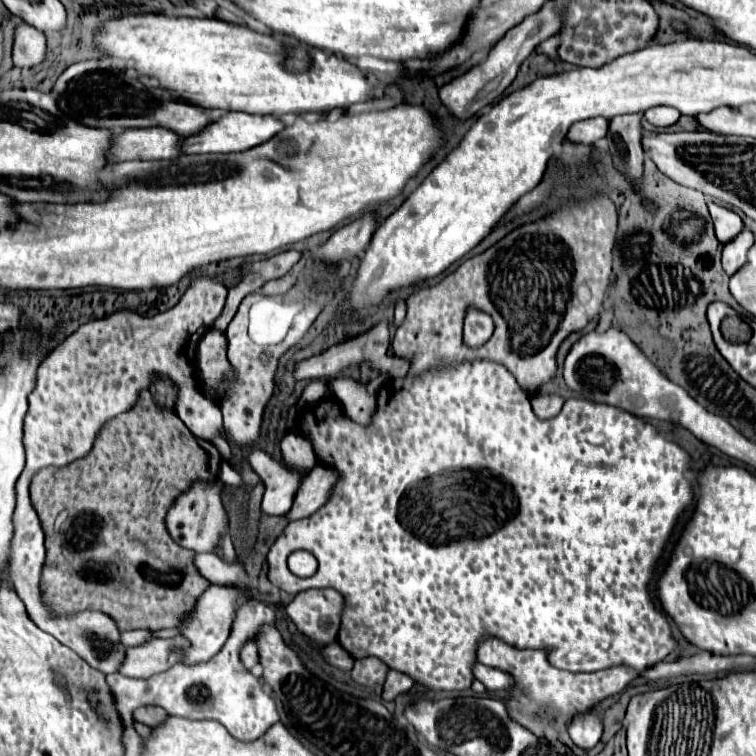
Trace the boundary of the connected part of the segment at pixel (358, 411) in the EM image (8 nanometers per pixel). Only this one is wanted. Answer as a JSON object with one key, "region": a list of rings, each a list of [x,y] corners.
{"region":[[[335,377],[331,383],[333,395],[343,405],[345,413],[357,421],[357,423],[371,423],[371,415],[375,413],[375,397],[367,393],[367,385],[361,381],[355,381],[353,377]]]}

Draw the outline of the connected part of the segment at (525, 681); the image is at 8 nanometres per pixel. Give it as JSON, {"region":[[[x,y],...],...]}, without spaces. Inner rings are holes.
{"region":[[[485,639],[477,649],[477,661],[495,669],[501,669],[513,677],[513,691],[505,705],[509,707],[509,715],[513,721],[519,721],[525,729],[533,731],[533,735],[551,739],[561,731],[567,731],[567,725],[573,717],[591,711],[603,699],[621,693],[633,679],[637,679],[637,671],[621,665],[609,667],[597,673],[569,673],[553,667],[547,661],[547,653],[541,649],[515,649],[499,639]],[[517,693],[529,699],[529,703],[517,703]]]}

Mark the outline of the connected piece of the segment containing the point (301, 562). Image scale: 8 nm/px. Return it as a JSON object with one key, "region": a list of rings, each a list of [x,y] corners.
{"region":[[[295,551],[289,556],[287,563],[290,571],[302,578],[312,576],[318,567],[315,557],[307,551]]]}

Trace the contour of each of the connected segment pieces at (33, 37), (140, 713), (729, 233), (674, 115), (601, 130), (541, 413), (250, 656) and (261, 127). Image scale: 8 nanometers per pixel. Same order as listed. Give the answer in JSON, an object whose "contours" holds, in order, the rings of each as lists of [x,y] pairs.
{"contours":[[[[19,23],[13,31],[13,63],[17,67],[33,67],[45,59],[45,35],[27,23]]],[[[149,705],[149,707],[139,707],[137,711],[133,711],[133,719],[139,721],[139,723],[145,723],[145,725],[149,725],[149,727],[159,725],[165,717],[167,717],[167,713],[165,713],[161,707],[153,707],[153,705]]],[[[707,203],[707,207],[709,207],[711,219],[715,223],[717,239],[721,239],[721,243],[727,243],[735,235],[741,233],[743,221],[741,221],[741,217],[735,211],[731,211],[727,207],[721,207],[721,205],[715,205],[715,203]]],[[[653,107],[653,109],[647,109],[643,117],[655,127],[671,127],[677,123],[681,113],[673,107]]],[[[595,117],[595,119],[585,119],[579,123],[573,123],[573,127],[569,129],[569,135],[565,139],[569,139],[571,143],[585,143],[585,145],[593,145],[599,139],[605,137],[609,127],[609,121],[605,117]]],[[[533,393],[531,395],[531,405],[539,419],[555,417],[561,411],[563,403],[565,399],[561,395],[553,395],[553,393]]],[[[253,641],[251,643],[245,643],[245,647],[241,649],[241,663],[247,669],[251,669],[253,665],[257,665],[257,647],[255,647]]],[[[227,113],[227,115],[211,121],[199,133],[193,133],[193,135],[181,139],[181,153],[187,155],[187,153],[237,153],[237,151],[247,151],[251,147],[257,147],[257,145],[269,141],[283,127],[285,127],[285,123],[271,117],[271,115]]]]}

